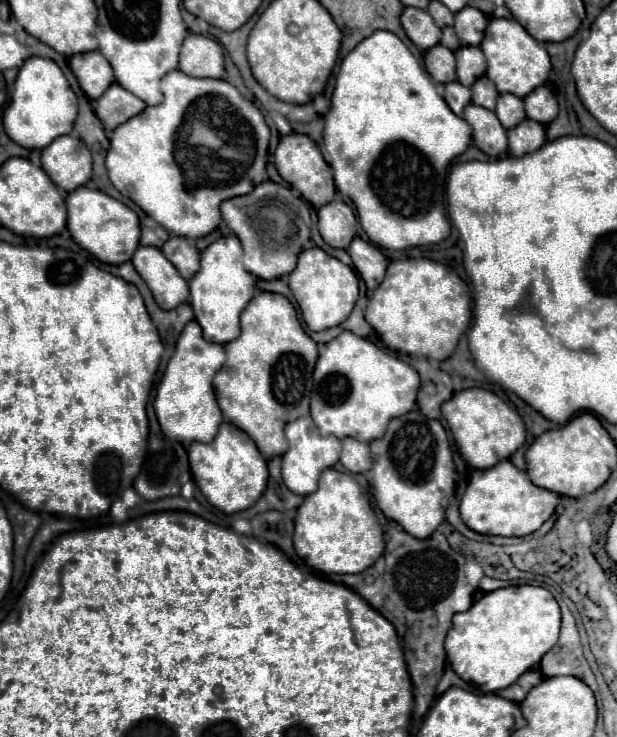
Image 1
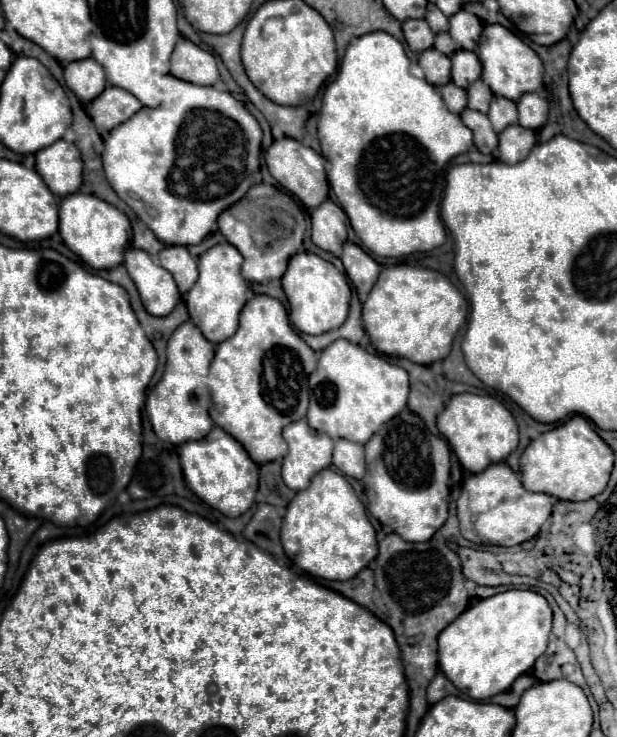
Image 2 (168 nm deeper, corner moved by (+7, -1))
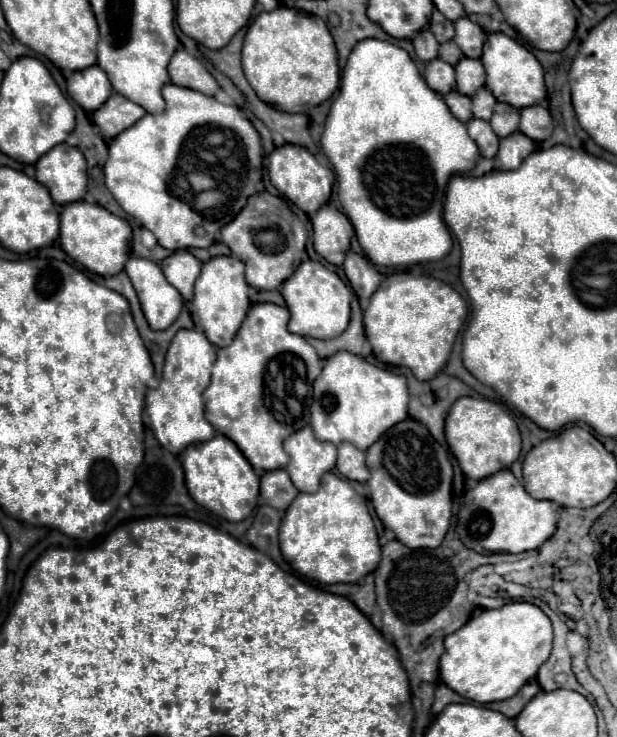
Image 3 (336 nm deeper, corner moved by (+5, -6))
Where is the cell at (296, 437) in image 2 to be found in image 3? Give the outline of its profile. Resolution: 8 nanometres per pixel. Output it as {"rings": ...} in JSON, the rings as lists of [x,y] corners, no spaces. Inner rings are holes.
{"rings":[[[311,426],[297,430],[283,442],[285,452],[289,454],[287,472],[291,474],[291,482],[299,492],[317,492],[319,480],[325,472],[333,470],[337,448],[331,442],[319,442],[313,436]]]}

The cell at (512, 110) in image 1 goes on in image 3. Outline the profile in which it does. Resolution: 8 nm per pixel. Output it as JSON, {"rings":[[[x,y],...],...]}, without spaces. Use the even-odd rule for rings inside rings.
{"rings":[[[497,104],[495,114],[491,116],[491,128],[499,138],[505,138],[507,134],[513,134],[519,126],[519,110],[507,104]]]}

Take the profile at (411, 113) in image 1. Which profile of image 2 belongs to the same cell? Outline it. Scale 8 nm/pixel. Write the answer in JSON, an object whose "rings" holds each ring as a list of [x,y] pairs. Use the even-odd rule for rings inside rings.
{"rings":[[[375,31],[375,33],[367,33],[363,37],[353,39],[349,43],[349,47],[347,47],[347,53],[345,53],[345,57],[341,61],[341,67],[339,67],[335,79],[325,89],[323,107],[321,107],[317,125],[317,137],[319,143],[321,143],[321,152],[325,159],[325,169],[329,181],[329,198],[345,211],[353,231],[363,241],[363,245],[371,253],[379,255],[379,257],[405,257],[405,255],[411,255],[411,253],[417,253],[417,251],[437,249],[437,247],[441,247],[445,243],[447,233],[445,233],[445,225],[443,225],[443,221],[439,217],[439,203],[441,203],[441,195],[443,195],[443,187],[445,187],[443,171],[445,171],[445,165],[453,157],[457,157],[461,153],[467,153],[469,147],[473,145],[473,133],[463,125],[461,117],[449,113],[447,107],[443,105],[443,99],[437,93],[437,89],[433,85],[429,85],[425,79],[413,77],[409,73],[409,65],[411,65],[411,61],[405,55],[403,45],[389,33]]]}

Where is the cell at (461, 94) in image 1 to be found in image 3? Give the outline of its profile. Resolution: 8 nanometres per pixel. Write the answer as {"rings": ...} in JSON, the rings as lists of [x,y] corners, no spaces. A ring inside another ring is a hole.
{"rings":[[[453,90],[453,92],[445,94],[443,98],[445,98],[445,104],[449,106],[449,110],[451,110],[451,114],[455,118],[459,118],[461,122],[469,122],[473,118],[473,114],[471,114],[471,98],[469,96],[459,94],[457,90]]]}

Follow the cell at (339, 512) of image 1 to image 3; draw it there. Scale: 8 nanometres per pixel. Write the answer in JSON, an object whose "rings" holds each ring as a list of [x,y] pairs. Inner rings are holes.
{"rings":[[[333,472],[323,474],[321,486],[315,494],[299,494],[295,502],[285,512],[285,518],[279,528],[279,542],[281,542],[281,554],[283,558],[299,572],[313,580],[319,580],[321,584],[339,584],[339,582],[357,582],[369,572],[373,572],[381,558],[381,546],[377,540],[377,532],[373,526],[373,520],[367,510],[367,500],[357,494],[349,480],[335,476]]]}

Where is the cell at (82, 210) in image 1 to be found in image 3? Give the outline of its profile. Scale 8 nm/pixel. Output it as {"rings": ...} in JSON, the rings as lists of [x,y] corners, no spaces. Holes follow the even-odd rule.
{"rings":[[[85,200],[71,202],[63,206],[61,212],[61,246],[89,272],[113,276],[123,270],[127,258],[131,256],[131,226],[127,220],[111,214],[99,204],[89,204]]]}

